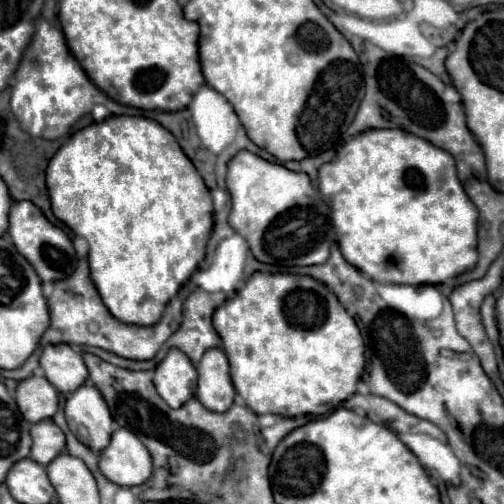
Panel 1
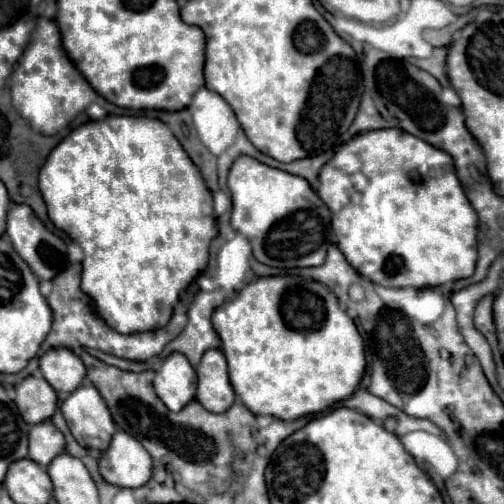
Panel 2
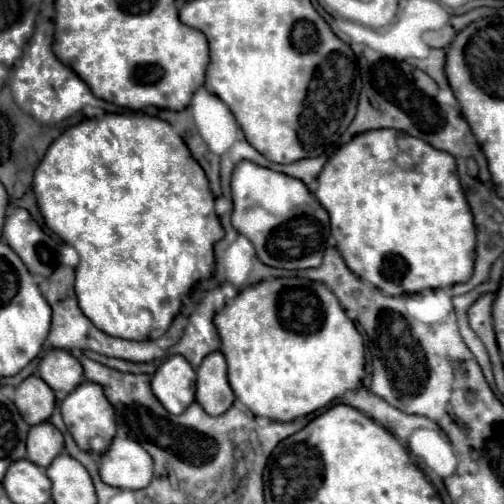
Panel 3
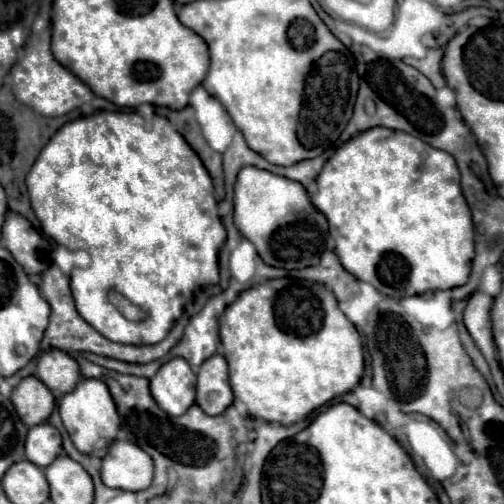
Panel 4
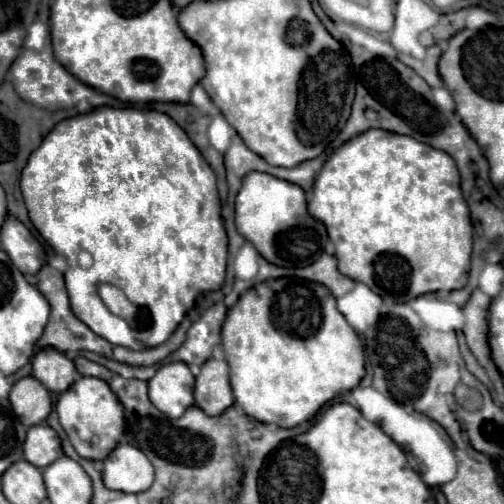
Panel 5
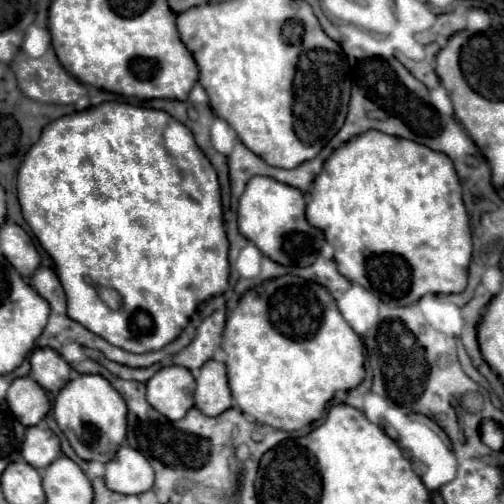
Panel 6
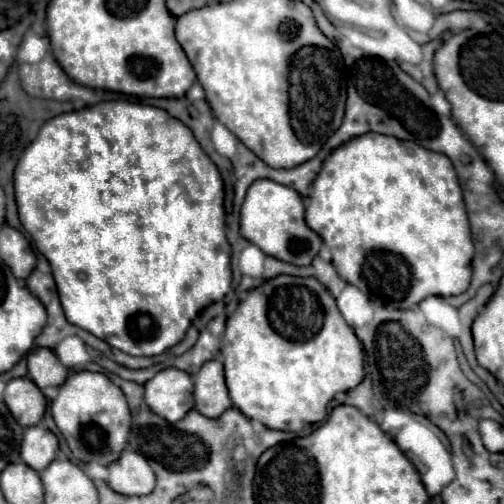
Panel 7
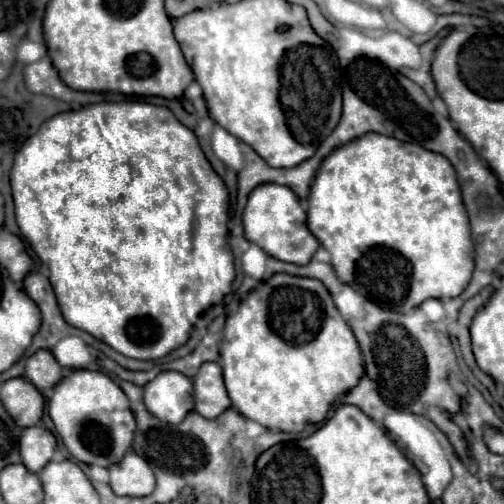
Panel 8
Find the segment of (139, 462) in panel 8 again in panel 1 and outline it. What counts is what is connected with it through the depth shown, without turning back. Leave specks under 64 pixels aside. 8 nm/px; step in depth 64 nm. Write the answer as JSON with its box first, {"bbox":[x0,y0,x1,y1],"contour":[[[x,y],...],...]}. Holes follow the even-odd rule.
{"bbox":[100,428,152,486],"contour":[[[118,428],[100,454],[100,472],[120,486],[138,486],[152,474],[152,458],[134,432]]]}

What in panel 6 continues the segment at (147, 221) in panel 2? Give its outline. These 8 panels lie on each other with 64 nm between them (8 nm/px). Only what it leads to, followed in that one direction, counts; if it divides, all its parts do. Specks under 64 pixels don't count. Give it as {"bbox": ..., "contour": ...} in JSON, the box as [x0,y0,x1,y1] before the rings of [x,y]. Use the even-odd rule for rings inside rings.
{"bbox":[18,102,228,354],"contour":[[[104,102],[100,106],[62,116],[50,126],[44,128],[40,140],[28,150],[24,156],[24,162],[18,170],[18,200],[22,206],[22,214],[40,240],[42,248],[52,256],[56,262],[56,272],[60,276],[60,282],[64,286],[66,298],[68,298],[68,316],[72,320],[84,324],[90,332],[96,336],[108,340],[110,344],[124,348],[128,352],[144,354],[152,350],[160,350],[166,344],[170,344],[188,324],[188,318],[196,312],[196,306],[212,296],[222,294],[228,288],[228,238],[224,236],[224,220],[222,220],[222,202],[220,202],[220,186],[216,178],[216,170],[210,164],[210,160],[202,154],[202,150],[196,146],[192,132],[174,120],[170,114],[162,110],[152,108],[140,108],[132,104],[120,104],[120,102]],[[96,286],[110,286],[116,288],[124,296],[124,308],[114,312],[110,310],[98,296]]]}

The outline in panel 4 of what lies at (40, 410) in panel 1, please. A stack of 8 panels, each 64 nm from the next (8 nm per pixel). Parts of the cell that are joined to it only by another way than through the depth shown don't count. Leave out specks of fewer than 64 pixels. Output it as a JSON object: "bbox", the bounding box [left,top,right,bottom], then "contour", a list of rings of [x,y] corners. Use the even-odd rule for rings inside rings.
{"bbox":[12,376,54,426],"contour":[[[36,376],[24,378],[12,392],[14,408],[26,426],[36,426],[48,420],[54,410],[54,396]]]}

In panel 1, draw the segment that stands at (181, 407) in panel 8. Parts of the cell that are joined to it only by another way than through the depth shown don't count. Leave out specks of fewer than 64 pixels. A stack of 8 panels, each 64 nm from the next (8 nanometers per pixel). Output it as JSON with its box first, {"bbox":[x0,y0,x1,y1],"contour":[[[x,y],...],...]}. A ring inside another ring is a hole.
{"bbox":[154,348,196,408],"contour":[[[172,348],[156,366],[154,386],[170,408],[180,408],[188,398],[194,396],[196,368],[182,350]]]}

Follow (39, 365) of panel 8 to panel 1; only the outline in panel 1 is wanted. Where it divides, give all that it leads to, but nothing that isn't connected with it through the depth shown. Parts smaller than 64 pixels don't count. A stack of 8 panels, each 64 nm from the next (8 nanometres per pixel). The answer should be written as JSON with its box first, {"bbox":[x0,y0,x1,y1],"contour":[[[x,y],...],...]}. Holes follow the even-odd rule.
{"bbox":[40,344,88,394],"contour":[[[46,344],[40,354],[40,366],[48,382],[62,394],[74,392],[88,378],[82,354],[70,344]]]}

